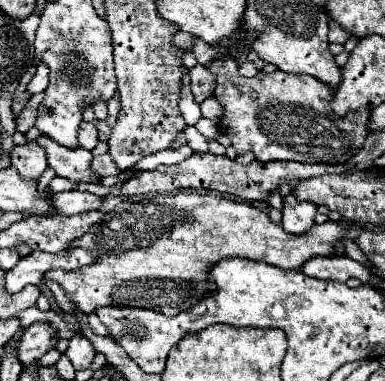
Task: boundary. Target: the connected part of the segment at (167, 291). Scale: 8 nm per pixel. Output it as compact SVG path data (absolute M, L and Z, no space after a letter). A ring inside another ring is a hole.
M197 193L145 195L143 199L127 199L119 203L109 215L103 217L103 221L93 225L89 233L85 233L83 237L73 241L73 245L69 245L69 249L83 247L95 253L97 261L93 261L93 265L75 271L55 269L45 273L45 277L59 283L81 313L95 313L99 307L107 305L129 305L129 307L155 309L163 315L177 315L193 307L203 295L209 295L209 289L211 291L215 289L207 273L211 265L217 263L219 259L245 257L283 269L299 269L309 257L315 255L323 257L345 255L343 227L347 227L347 235L351 239L357 237L357 233L351 229L351 221L343 221L343 225L327 221L323 225L313 225L313 229L309 229L303 235L291 235L281 225L275 225L267 213L259 211L251 203L237 203L227 197L197 195Z

